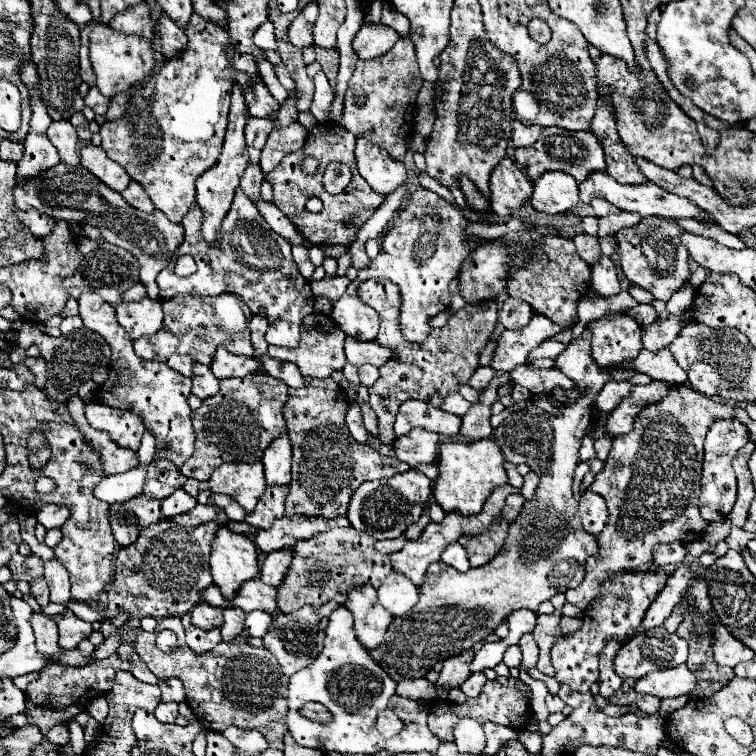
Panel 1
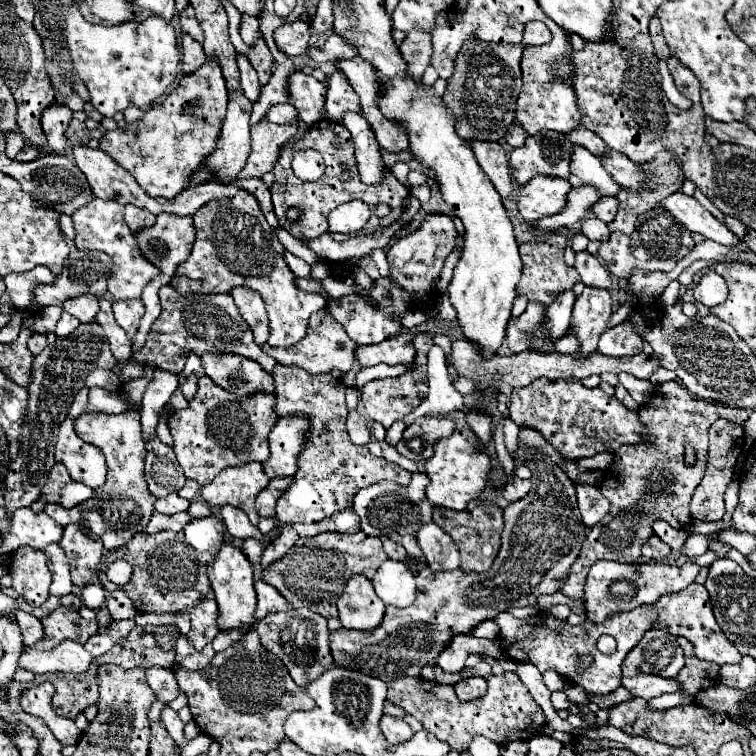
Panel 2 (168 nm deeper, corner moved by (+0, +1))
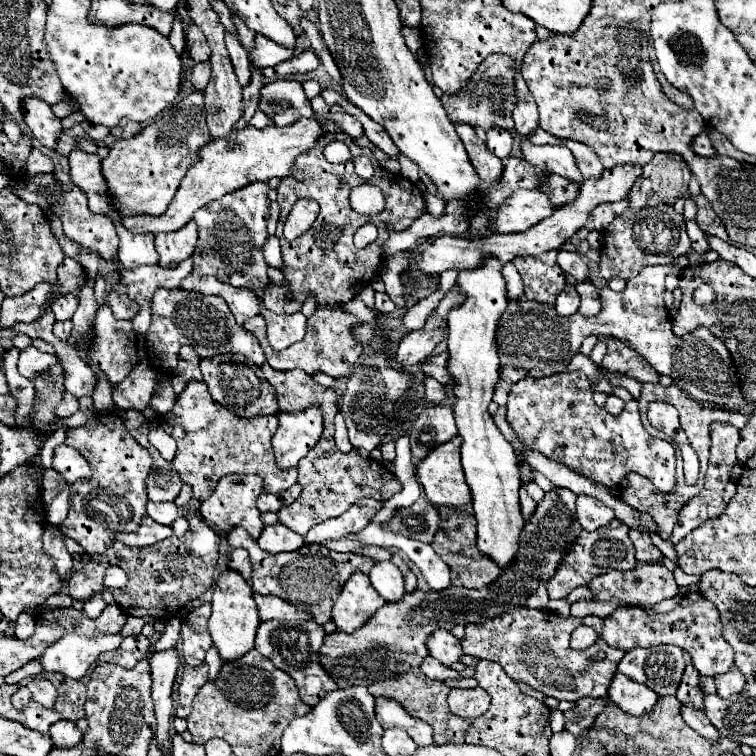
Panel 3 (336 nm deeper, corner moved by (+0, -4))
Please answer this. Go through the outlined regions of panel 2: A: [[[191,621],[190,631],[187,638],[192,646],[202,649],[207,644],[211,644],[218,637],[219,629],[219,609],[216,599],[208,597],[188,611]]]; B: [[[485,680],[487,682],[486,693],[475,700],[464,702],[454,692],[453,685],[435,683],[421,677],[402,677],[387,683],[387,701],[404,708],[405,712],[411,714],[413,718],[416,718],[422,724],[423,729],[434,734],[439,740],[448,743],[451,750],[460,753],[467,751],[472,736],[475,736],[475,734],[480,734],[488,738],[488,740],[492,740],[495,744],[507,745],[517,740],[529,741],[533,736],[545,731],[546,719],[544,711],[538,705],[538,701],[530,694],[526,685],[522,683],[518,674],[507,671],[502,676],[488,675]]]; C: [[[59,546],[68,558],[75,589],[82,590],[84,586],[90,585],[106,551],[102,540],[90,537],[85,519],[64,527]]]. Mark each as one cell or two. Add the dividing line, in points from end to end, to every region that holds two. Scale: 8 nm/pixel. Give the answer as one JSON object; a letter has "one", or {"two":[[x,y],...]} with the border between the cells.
{"A":"one","B":"one","C":"one"}

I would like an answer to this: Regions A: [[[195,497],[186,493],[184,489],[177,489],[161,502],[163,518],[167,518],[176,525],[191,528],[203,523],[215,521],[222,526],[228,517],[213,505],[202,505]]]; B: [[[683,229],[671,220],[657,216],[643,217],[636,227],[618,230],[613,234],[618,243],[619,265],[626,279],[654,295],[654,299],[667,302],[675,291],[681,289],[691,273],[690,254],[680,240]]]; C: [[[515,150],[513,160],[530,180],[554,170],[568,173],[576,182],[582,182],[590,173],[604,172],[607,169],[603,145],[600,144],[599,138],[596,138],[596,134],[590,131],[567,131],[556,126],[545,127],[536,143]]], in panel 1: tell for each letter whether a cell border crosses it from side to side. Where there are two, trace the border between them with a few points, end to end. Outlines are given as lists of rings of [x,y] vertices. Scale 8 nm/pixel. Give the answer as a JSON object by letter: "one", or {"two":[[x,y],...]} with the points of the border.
{"A":{"two":[[198,503],[190,510],[177,514],[170,519]]},"B":"one","C":"one"}

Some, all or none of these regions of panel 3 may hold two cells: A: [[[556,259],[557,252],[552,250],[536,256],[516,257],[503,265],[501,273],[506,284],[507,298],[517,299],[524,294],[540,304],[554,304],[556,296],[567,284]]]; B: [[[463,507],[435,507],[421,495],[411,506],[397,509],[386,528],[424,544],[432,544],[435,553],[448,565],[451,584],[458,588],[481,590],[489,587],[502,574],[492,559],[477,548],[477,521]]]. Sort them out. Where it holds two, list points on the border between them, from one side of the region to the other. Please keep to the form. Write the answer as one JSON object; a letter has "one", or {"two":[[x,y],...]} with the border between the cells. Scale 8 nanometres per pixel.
{"A":{"two":[[513,262],[515,269],[521,277],[523,293]]},"B":{"two":[[437,507],[439,524],[432,543]]}}

